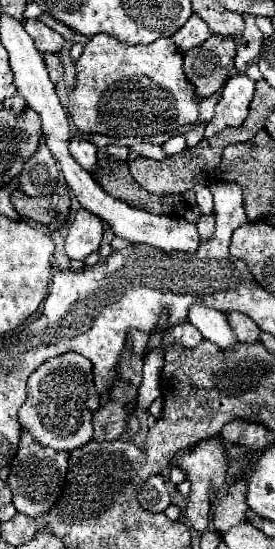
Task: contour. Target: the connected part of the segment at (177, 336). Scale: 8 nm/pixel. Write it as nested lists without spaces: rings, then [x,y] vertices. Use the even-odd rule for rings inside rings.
[[[178,324],[174,328],[170,328],[166,334],[164,334],[164,342],[174,342],[174,344],[182,344],[186,348],[194,348],[200,344],[202,336],[200,332],[192,326],[192,324]],[[170,332],[170,334],[168,334]]]

